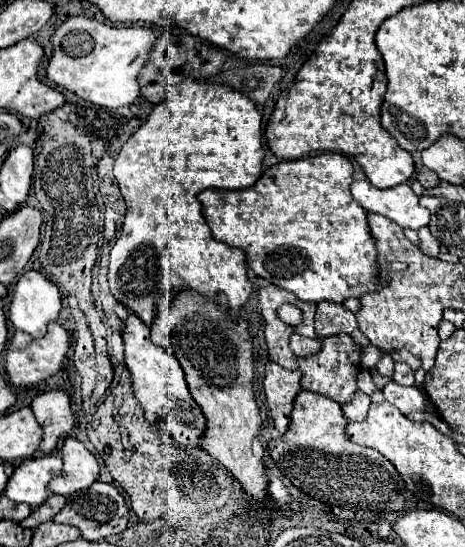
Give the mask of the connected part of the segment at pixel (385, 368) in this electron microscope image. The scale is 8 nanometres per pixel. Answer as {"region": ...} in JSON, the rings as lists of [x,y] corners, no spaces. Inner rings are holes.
{"region":[[[385,353],[385,355],[379,359],[379,363],[377,363],[377,371],[379,371],[381,375],[393,377],[393,365],[395,365],[395,361],[391,359],[389,353]]]}

